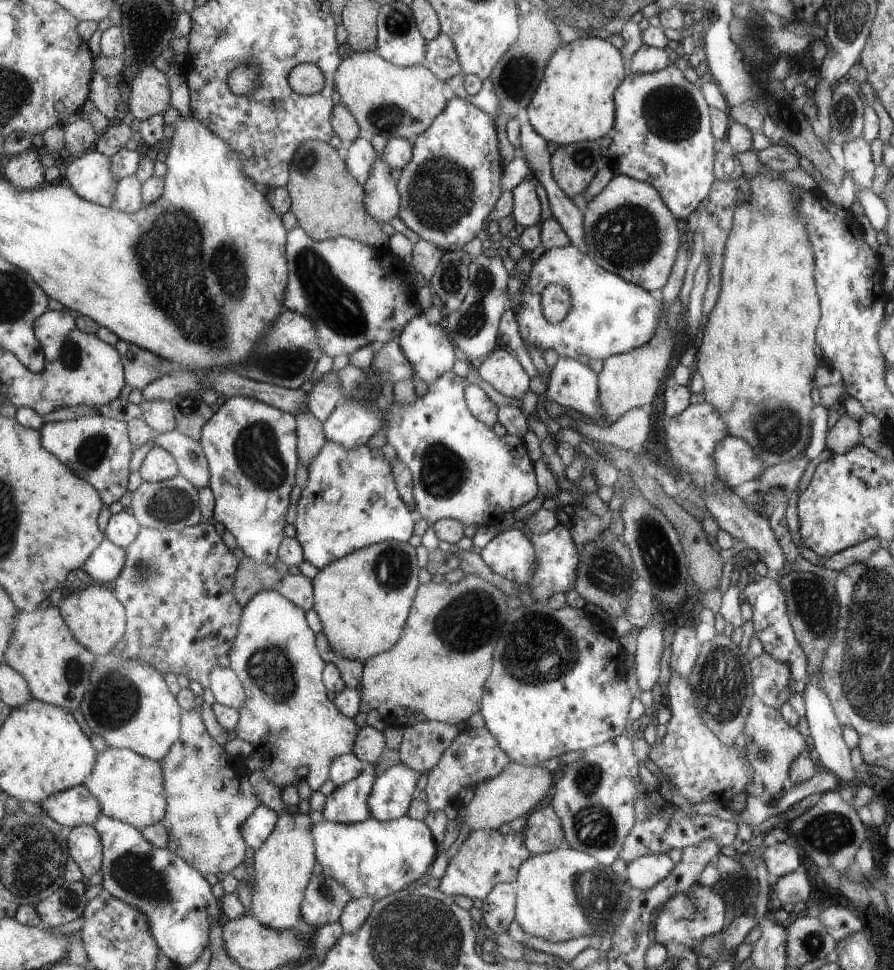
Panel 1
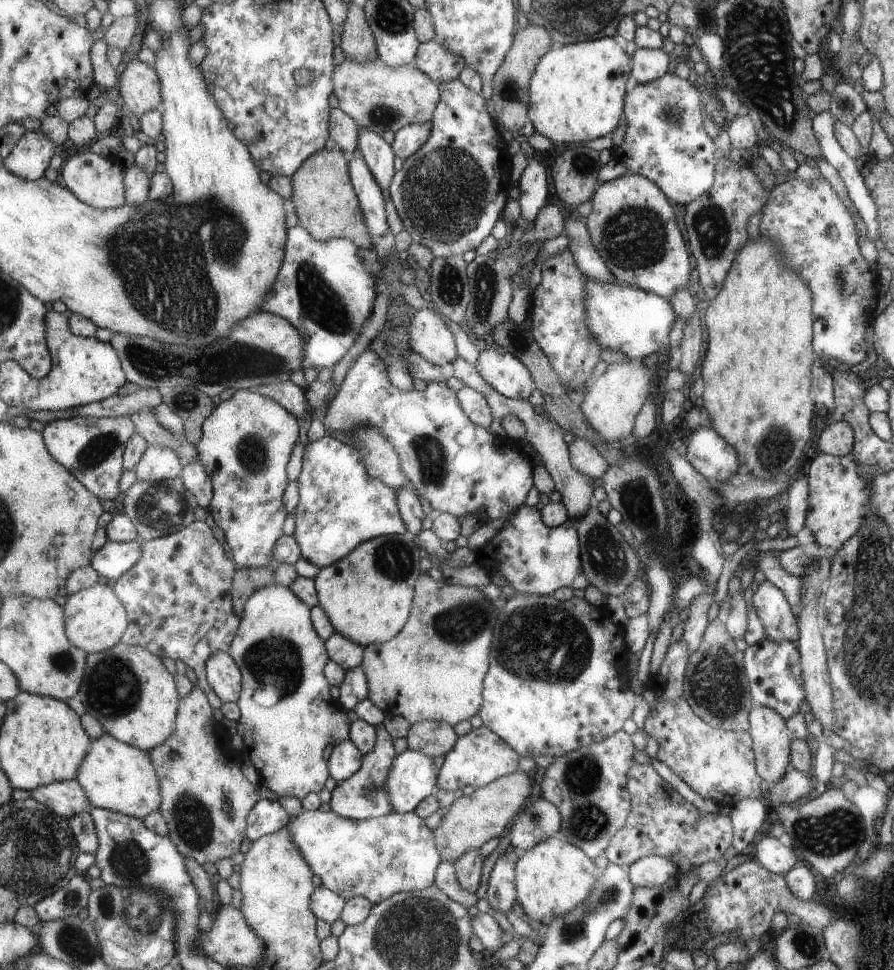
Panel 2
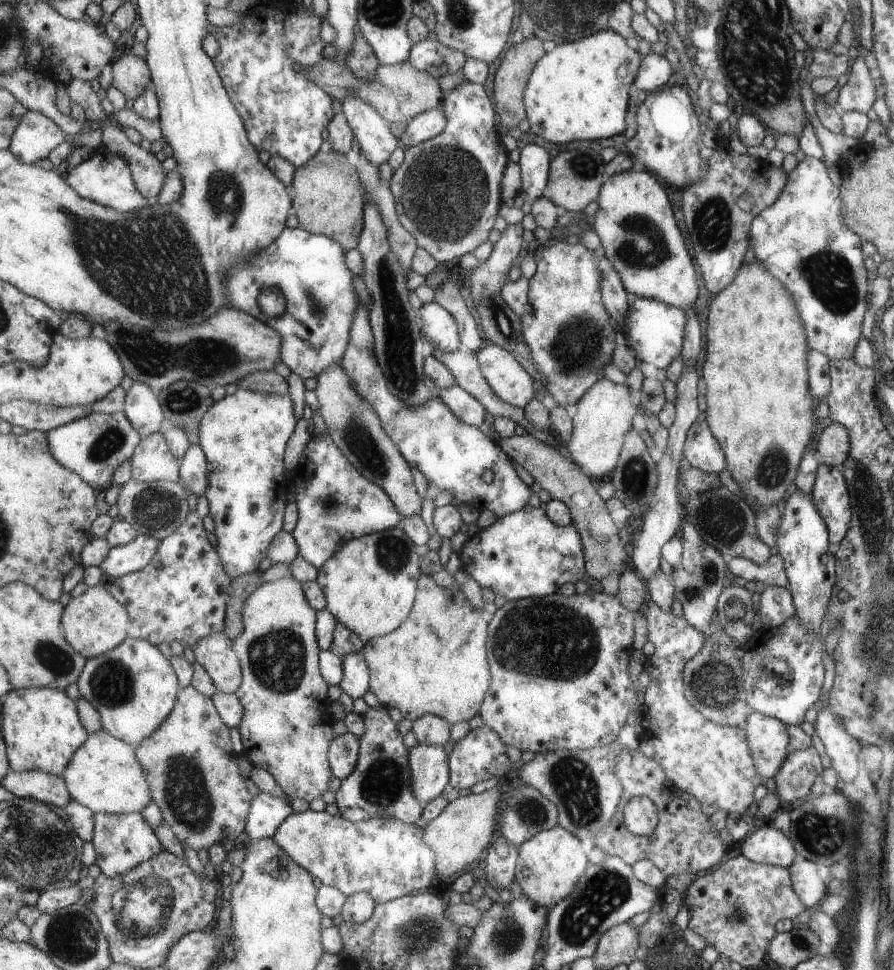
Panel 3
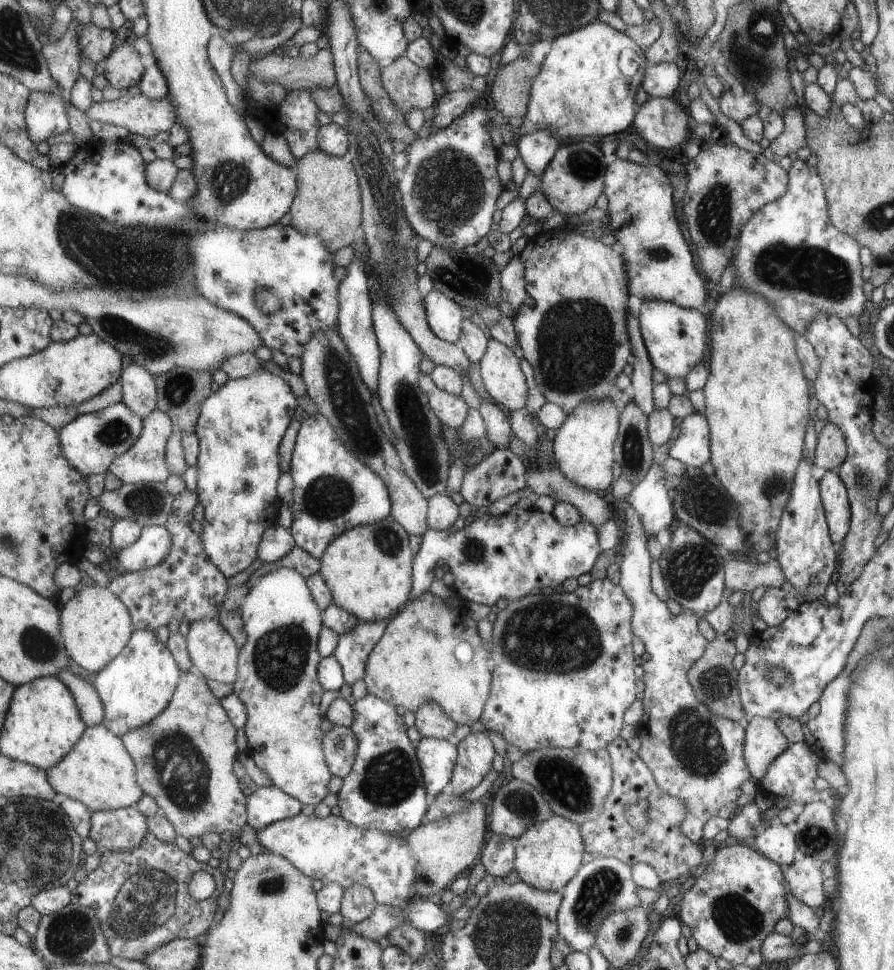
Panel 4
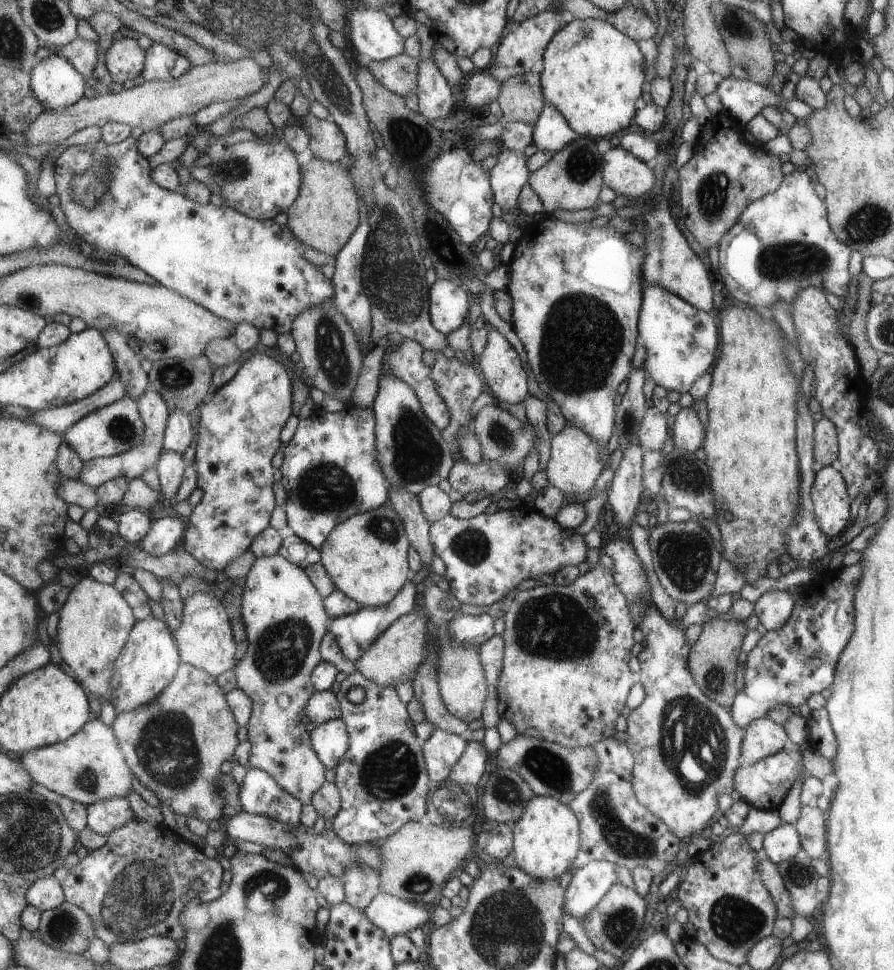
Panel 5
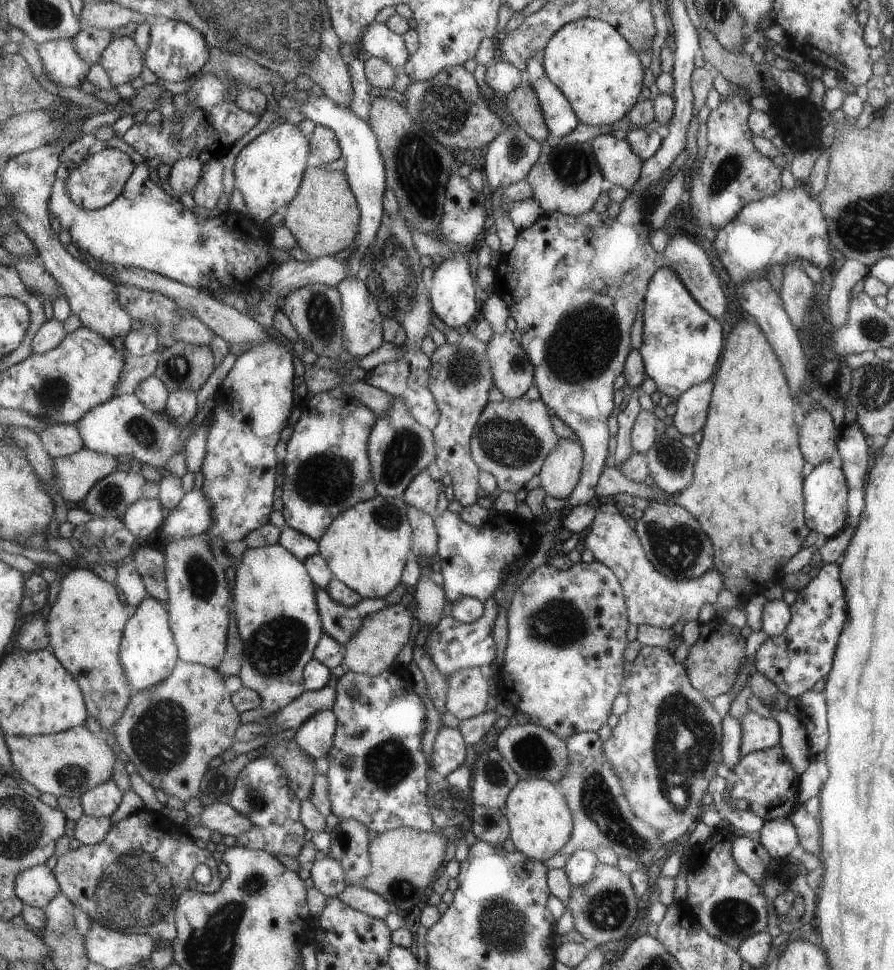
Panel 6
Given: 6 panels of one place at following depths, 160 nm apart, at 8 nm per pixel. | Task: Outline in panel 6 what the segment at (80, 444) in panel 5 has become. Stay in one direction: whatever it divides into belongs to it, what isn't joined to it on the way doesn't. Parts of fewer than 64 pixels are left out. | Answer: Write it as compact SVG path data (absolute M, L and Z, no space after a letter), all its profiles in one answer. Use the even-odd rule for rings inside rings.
M135 393L113 397L83 415L74 425L83 439L84 446L88 449L116 456L121 460L133 458L154 468L163 468L171 456L183 453L183 450L185 452L187 444L187 438L179 444L179 438L183 436L183 427L172 421L167 412L158 413L147 408Z

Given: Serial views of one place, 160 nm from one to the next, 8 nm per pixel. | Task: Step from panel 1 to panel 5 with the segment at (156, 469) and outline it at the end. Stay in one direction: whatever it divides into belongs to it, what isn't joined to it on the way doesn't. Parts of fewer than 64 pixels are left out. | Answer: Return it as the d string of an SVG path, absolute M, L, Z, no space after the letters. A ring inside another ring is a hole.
M151 388L138 400L138 405L146 424L144 443L112 457L102 457L87 461L81 475L81 481L98 487L105 484L108 480L121 477L127 477L132 481L141 476L145 470L157 468L158 462L165 451L164 443L166 442L166 430L171 416L170 408L167 406L167 401L161 396L161 393L151 390Z

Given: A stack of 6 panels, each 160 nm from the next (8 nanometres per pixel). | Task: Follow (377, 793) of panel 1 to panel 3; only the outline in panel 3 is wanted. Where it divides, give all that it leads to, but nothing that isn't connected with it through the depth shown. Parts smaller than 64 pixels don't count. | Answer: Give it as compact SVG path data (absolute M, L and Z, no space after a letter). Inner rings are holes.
M418 743L410 752L413 790L421 803L429 803L449 789L449 753L443 744Z

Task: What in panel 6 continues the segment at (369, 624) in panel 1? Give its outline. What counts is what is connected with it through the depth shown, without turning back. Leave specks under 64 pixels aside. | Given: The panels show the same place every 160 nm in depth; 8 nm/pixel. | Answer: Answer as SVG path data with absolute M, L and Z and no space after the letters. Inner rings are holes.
M378 494L374 499L343 511L320 540L320 555L331 567L335 578L342 580L363 599L385 598L391 590L402 583L406 563L412 555L412 540L414 539L414 528L408 515L409 507L404 497L393 498Z

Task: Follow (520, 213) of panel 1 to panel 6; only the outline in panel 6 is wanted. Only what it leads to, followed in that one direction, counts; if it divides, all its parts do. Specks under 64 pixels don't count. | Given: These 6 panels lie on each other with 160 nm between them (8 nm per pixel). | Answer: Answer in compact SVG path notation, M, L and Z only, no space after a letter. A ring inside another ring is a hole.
M536 53L531 60L527 61L526 77L538 92L550 134L560 139L579 126L580 118L571 101L547 76L545 64L539 60Z

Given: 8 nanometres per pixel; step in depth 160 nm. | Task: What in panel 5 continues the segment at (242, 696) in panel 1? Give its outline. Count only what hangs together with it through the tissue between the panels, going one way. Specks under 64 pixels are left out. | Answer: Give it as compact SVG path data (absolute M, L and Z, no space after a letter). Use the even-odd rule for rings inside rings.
M195 593L187 597L184 600L184 615L176 640L183 662L203 669L217 678L236 667L238 642L234 637L230 612L222 598L203 593Z

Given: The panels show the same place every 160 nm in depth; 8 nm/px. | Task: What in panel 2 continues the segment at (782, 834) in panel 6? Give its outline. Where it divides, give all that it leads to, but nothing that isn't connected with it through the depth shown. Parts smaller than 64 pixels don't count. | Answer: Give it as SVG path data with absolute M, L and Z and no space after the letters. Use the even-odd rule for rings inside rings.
M766 834L749 852L759 865L772 873L785 874L795 864L795 854L791 852L791 846L785 848L778 839Z

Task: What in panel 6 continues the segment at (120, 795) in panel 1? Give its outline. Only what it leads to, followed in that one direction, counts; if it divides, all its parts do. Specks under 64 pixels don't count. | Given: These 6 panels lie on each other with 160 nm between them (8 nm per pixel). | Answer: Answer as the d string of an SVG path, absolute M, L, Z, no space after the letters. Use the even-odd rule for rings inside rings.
M85 725L62 733L35 736L8 736L12 761L25 785L37 794L81 798L86 792L114 776L117 756L101 734L93 734Z

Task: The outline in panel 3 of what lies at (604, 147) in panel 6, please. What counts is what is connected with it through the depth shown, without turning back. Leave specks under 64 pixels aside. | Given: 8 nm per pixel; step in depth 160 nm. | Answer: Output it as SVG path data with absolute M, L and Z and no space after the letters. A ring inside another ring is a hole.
M630 169L619 174L611 174L606 176L603 182L597 202L600 209L596 212L594 231L599 236L603 253L611 261L613 271L619 276L623 289L637 298L659 300L664 304L686 309L699 292L697 274L689 258L689 252L683 246L683 238L677 230L663 184L649 170L635 172Z

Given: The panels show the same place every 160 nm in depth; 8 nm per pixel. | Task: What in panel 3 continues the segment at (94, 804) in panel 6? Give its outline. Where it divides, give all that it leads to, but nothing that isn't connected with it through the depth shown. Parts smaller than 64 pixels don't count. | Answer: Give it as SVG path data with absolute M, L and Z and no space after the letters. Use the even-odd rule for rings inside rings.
M142 812L133 813L95 813L94 838L92 844L96 849L96 865L107 876L120 876L130 872L153 856L164 850L155 829L153 829Z

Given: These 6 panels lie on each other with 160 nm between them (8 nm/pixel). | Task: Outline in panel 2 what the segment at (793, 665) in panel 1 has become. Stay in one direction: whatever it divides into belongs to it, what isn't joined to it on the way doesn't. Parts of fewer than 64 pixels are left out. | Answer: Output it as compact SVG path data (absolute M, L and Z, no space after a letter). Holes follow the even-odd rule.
M765 579L752 592L750 604L764 628L765 638L775 643L782 640L797 642L796 616L781 590Z

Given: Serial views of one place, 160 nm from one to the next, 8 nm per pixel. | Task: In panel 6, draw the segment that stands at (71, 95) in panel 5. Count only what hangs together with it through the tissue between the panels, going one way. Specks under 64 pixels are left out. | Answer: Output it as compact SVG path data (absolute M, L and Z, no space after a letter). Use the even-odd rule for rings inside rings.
M72 39L40 43L37 50L44 72L57 86L80 88L88 80L92 64L77 52Z

